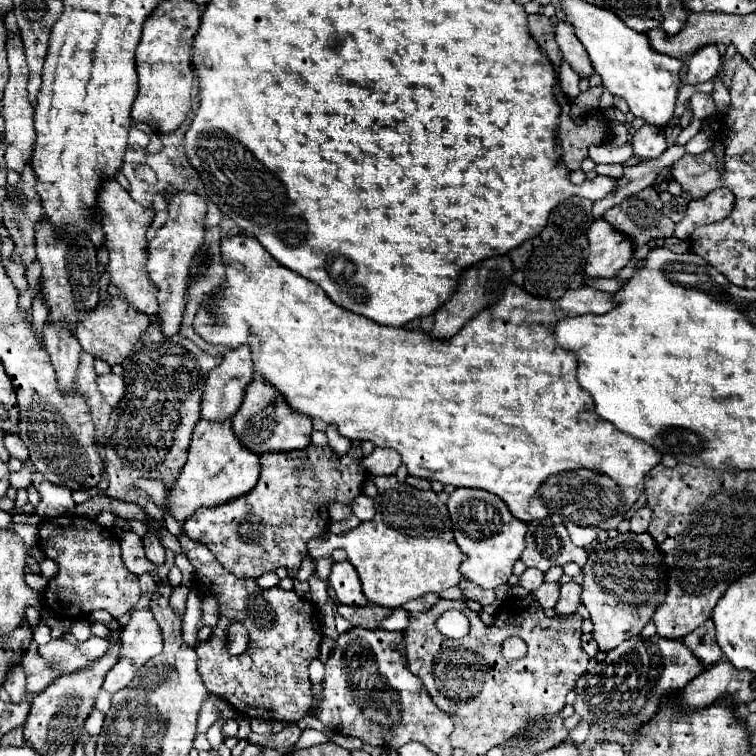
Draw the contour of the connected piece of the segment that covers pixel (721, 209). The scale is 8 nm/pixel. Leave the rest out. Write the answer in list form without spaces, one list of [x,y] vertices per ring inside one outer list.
[[[713,190],[703,200],[691,200],[685,218],[677,222],[675,236],[687,240],[697,226],[723,220],[731,212],[731,208],[733,208],[733,194],[729,190]]]

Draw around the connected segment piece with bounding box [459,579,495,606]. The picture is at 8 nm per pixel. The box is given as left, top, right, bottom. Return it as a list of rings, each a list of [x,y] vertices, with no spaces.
[[[462,579],[459,582],[459,588],[462,590],[464,596],[469,599],[476,601],[483,605],[489,605],[495,600],[495,592],[491,589],[483,589],[469,580]]]

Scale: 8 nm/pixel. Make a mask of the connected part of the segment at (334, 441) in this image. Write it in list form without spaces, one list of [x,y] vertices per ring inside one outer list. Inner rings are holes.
[[[329,424],[329,428],[327,428],[327,438],[329,438],[329,446],[337,452],[337,454],[347,454],[347,450],[353,446],[353,442],[351,440],[345,440],[339,432],[337,432],[337,428],[333,428],[333,424]]]

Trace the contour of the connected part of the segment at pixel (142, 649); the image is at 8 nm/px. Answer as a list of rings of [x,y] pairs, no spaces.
[[[151,610],[131,612],[129,624],[123,628],[121,644],[123,654],[131,658],[137,668],[163,650],[163,636]]]

